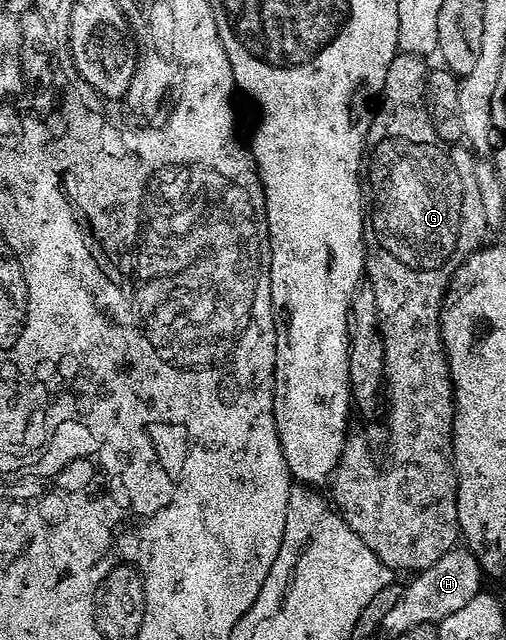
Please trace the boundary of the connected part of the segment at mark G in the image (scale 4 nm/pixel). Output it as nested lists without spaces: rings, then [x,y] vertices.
[[[398,52],[396,56],[391,60],[391,64],[387,68],[387,80],[383,84],[379,95],[379,103],[381,107],[375,110],[369,123],[369,135],[365,137],[364,149],[367,151],[367,169],[364,171],[363,178],[367,183],[367,201],[363,206],[363,213],[365,216],[365,274],[367,275],[367,285],[375,292],[375,304],[379,304],[379,324],[381,325],[381,335],[383,336],[383,348],[385,349],[385,381],[383,383],[383,394],[387,399],[387,406],[389,402],[389,459],[386,462],[377,462],[377,458],[373,455],[373,450],[364,442],[361,438],[353,438],[353,436],[346,437],[345,447],[341,453],[341,459],[339,464],[333,469],[333,476],[331,479],[331,487],[333,486],[333,498],[331,497],[332,505],[335,507],[338,514],[340,514],[342,520],[348,524],[360,540],[363,540],[367,547],[371,548],[375,556],[383,562],[383,564],[390,567],[394,572],[400,572],[400,570],[409,570],[408,572],[420,572],[431,568],[431,564],[435,564],[435,560],[439,560],[439,556],[443,556],[447,551],[454,549],[459,542],[459,531],[461,525],[459,524],[459,508],[457,507],[457,473],[453,467],[453,380],[449,376],[449,361],[445,355],[445,345],[441,339],[441,302],[445,299],[445,290],[449,286],[449,281],[453,278],[453,274],[464,262],[466,262],[472,254],[486,241],[485,233],[487,233],[487,227],[485,225],[485,217],[483,216],[483,199],[479,196],[479,183],[475,180],[475,158],[472,153],[464,145],[453,144],[439,140],[439,136],[435,132],[433,127],[433,119],[427,109],[427,103],[425,101],[425,80],[427,77],[427,65],[425,66],[426,59],[420,54],[407,54],[404,52]]]

